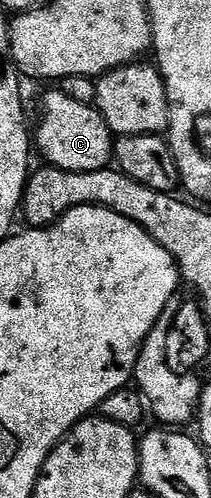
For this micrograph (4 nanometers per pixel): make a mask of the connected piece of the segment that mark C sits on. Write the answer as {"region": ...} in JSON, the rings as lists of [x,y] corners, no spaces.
{"region":[[[58,87],[53,88],[53,93],[44,97],[44,106],[40,109],[40,126],[34,129],[34,145],[45,157],[47,164],[54,169],[70,171],[71,173],[85,173],[86,171],[98,171],[109,168],[114,161],[114,134],[111,127],[106,123],[104,116],[95,105],[78,103],[70,99]]]}

